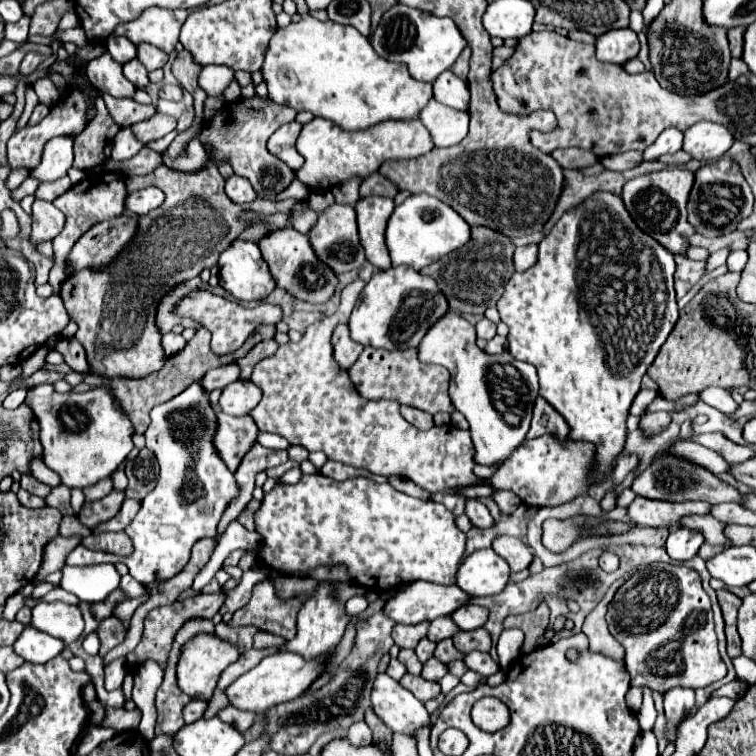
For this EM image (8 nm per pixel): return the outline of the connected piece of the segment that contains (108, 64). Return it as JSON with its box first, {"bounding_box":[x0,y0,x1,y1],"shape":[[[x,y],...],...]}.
{"bounding_box":[85,53,135,97],"shape":[[[103,53],[101,57],[89,61],[85,69],[91,85],[99,93],[107,93],[113,97],[133,97],[135,87],[129,79],[125,79],[121,65],[111,59],[109,53]]]}

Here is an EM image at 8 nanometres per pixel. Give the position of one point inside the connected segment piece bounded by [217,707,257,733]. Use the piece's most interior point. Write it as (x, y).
(234, 717)

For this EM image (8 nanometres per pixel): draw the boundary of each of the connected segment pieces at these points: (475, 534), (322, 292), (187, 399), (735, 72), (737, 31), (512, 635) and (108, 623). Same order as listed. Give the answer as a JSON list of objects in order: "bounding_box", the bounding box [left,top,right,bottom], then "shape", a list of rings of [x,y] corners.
[{"bounding_box":[467,527,497,555],"shape":[[[471,527],[467,531],[467,555],[471,555],[473,551],[477,549],[485,549],[491,545],[493,537],[497,535],[497,527],[489,527],[489,529],[477,529],[477,527]]]},{"bounding_box":[259,227,339,303],"shape":[[[291,227],[281,233],[271,233],[269,237],[263,237],[259,241],[259,247],[261,247],[263,259],[267,261],[267,265],[271,269],[271,275],[273,275],[277,287],[285,289],[291,297],[295,297],[299,301],[307,301],[307,303],[327,303],[333,297],[333,293],[339,285],[337,273],[317,257],[313,247],[309,245],[307,235],[303,235]]]},{"bounding_box":[69,383,239,585],"shape":[[[193,383],[193,387],[187,387],[183,393],[173,397],[171,401],[165,401],[157,405],[151,411],[151,425],[145,431],[147,449],[151,449],[159,461],[159,481],[157,487],[141,501],[141,509],[135,515],[135,519],[125,527],[125,533],[131,537],[135,551],[131,555],[113,555],[107,551],[91,551],[83,545],[77,545],[69,557],[69,565],[99,565],[99,563],[125,563],[129,567],[129,573],[133,579],[137,579],[141,585],[147,585],[153,579],[167,579],[177,575],[191,557],[191,547],[203,539],[203,537],[217,537],[217,525],[229,507],[233,499],[239,495],[239,485],[235,481],[235,475],[229,473],[225,463],[213,453],[213,429],[215,429],[215,411],[209,405],[209,397],[201,389],[199,383]]]},{"bounding_box":[729,59,749,81],"shape":[[[731,59],[731,67],[729,67],[729,79],[735,81],[739,75],[747,75],[749,69],[745,65],[743,59]]]},{"bounding_box":[727,27,747,57],"shape":[[[733,27],[729,29],[727,37],[729,37],[729,45],[731,45],[731,55],[733,57],[741,57],[743,53],[743,33],[747,27]]]},{"bounding_box":[497,629,523,671],"shape":[[[505,629],[503,635],[497,641],[497,653],[499,653],[499,665],[503,671],[509,669],[509,665],[519,655],[519,647],[523,643],[523,631],[521,629]]]},{"bounding_box":[97,617,127,657],"shape":[[[109,617],[105,621],[99,623],[99,629],[97,629],[97,635],[101,639],[101,649],[99,649],[99,655],[105,657],[107,651],[111,651],[113,647],[121,645],[125,641],[125,635],[127,635],[127,627],[123,625],[121,619],[117,617]]]}]

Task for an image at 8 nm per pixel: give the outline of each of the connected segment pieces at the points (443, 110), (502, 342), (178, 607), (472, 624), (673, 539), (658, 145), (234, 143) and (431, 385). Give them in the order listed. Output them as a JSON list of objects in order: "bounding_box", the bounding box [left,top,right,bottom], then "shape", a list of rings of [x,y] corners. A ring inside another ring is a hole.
[{"bounding_box":[421,99,469,145],"shape":[[[431,99],[421,111],[421,123],[429,129],[435,145],[455,145],[469,131],[469,113],[449,109]]]},{"bounding_box":[485,335,507,353],"shape":[[[495,335],[487,347],[485,347],[485,353],[503,353],[507,349],[507,339],[501,337],[501,335]]]},{"bounding_box":[127,591,223,673],"shape":[[[223,591],[221,593],[215,593],[215,595],[205,595],[205,593],[199,593],[199,595],[193,595],[185,601],[175,601],[171,605],[163,605],[163,607],[157,607],[157,609],[151,609],[149,615],[145,617],[145,631],[143,631],[143,637],[139,641],[139,645],[127,655],[127,669],[129,673],[135,673],[139,669],[139,665],[143,665],[145,661],[155,661],[161,665],[161,669],[165,669],[167,665],[167,659],[169,659],[169,651],[171,651],[171,645],[173,645],[173,639],[177,635],[177,631],[189,621],[189,619],[213,619],[213,615],[219,611],[221,607],[221,601],[223,601]]]},{"bounding_box":[453,605,489,631],"shape":[[[463,605],[453,615],[453,621],[457,623],[457,627],[461,631],[473,631],[473,629],[483,627],[487,623],[487,617],[489,617],[487,607],[483,607],[483,605]]]},{"bounding_box":[665,529,705,561],"shape":[[[675,529],[669,533],[665,549],[671,559],[687,561],[697,555],[699,547],[705,543],[705,537],[695,529]]]},{"bounding_box":[645,129,683,161],"shape":[[[665,129],[653,145],[645,149],[645,161],[653,161],[653,157],[661,157],[665,153],[677,153],[683,147],[683,133],[679,129]]]},{"bounding_box":[201,95,297,197],"shape":[[[253,95],[253,97],[237,99],[229,103],[227,109],[219,109],[211,119],[205,121],[201,131],[201,145],[217,165],[219,165],[219,157],[223,157],[223,161],[233,167],[235,175],[249,179],[259,197],[275,197],[293,181],[295,173],[281,159],[271,155],[265,143],[273,131],[293,121],[295,115],[297,115],[295,109],[279,105],[269,97]]]},{"bounding_box":[349,347,453,413],"shape":[[[365,347],[355,365],[349,369],[349,377],[355,383],[361,397],[367,399],[391,399],[403,405],[417,407],[427,413],[453,413],[453,403],[449,401],[449,371],[441,365],[425,365],[417,359],[417,347],[385,351],[375,347]]]}]

